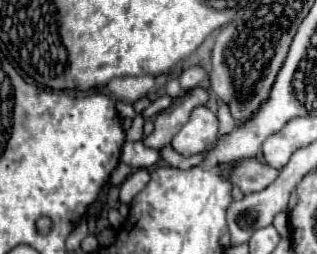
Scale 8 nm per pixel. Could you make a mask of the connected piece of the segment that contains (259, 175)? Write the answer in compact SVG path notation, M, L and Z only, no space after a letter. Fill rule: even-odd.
M257 159L239 161L231 173L231 181L241 187L245 194L261 191L268 187L278 176L279 171L259 163ZM263 170L269 170L263 175Z

